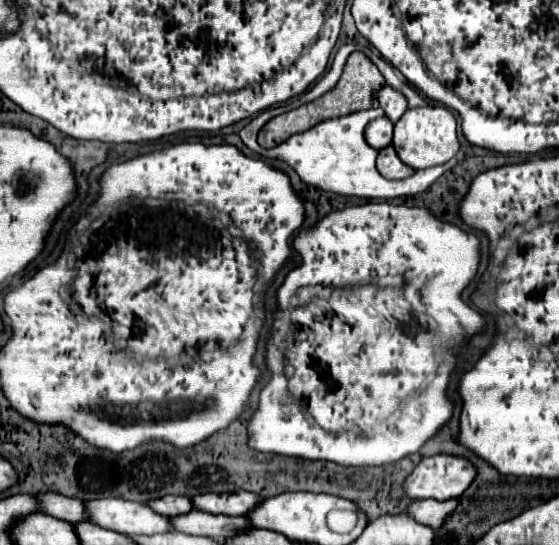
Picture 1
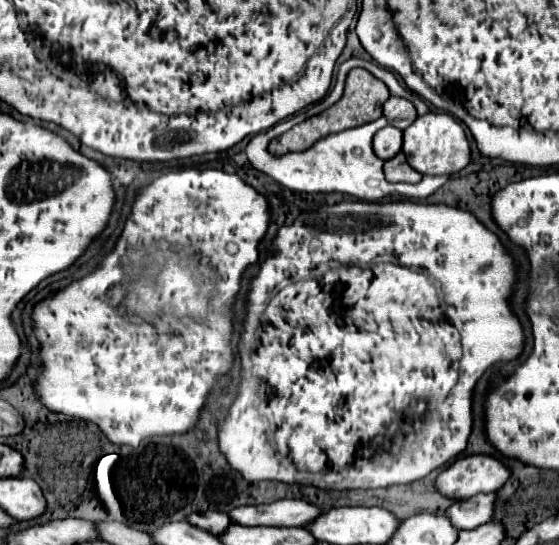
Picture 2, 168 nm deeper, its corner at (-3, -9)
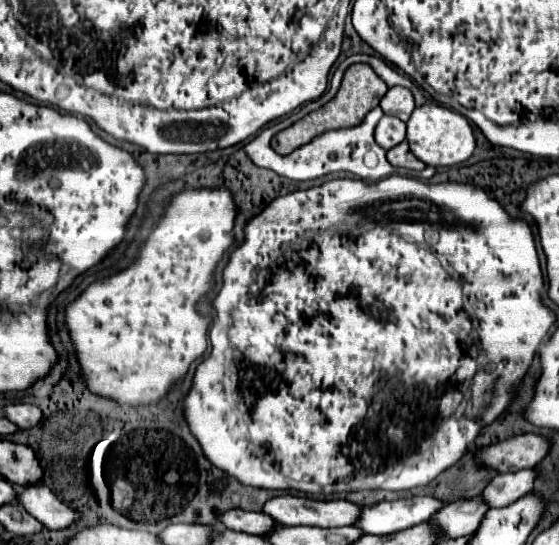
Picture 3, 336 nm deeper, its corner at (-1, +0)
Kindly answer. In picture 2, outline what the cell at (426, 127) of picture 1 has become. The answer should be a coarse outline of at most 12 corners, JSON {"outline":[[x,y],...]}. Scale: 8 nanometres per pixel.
{"outline":[[447,112],[419,116],[403,154],[421,174],[453,174],[471,160]]}

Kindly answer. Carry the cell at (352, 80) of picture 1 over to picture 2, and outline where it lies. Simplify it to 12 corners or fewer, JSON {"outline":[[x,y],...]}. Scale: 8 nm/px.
{"outline":[[363,68],[339,102],[269,142],[273,156],[381,118],[387,86]]}

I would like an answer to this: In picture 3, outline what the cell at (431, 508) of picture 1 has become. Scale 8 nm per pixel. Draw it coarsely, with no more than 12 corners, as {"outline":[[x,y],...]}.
{"outline":[[535,469],[497,475],[483,491],[489,507],[531,493]]}

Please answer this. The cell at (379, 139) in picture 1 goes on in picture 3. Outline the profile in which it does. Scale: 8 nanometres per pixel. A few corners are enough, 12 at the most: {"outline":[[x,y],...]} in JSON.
{"outline":[[383,115],[375,141],[391,149],[405,141],[405,123]]}

